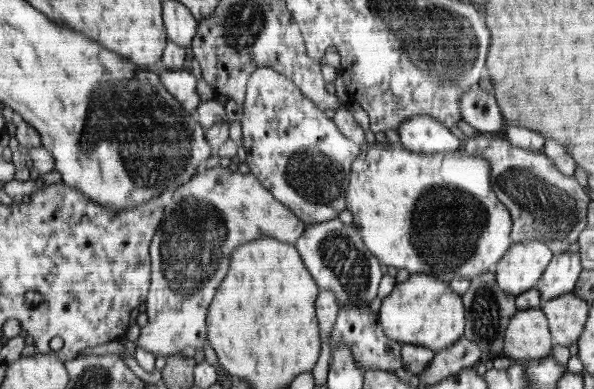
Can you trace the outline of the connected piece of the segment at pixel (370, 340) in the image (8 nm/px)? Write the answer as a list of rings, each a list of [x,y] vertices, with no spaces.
[[[349,305],[340,307],[337,320],[333,327],[331,327],[331,333],[329,334],[330,351],[335,352],[335,348],[343,342],[345,346],[349,346],[349,350],[351,350],[351,354],[355,358],[355,364],[362,371],[379,368],[383,371],[393,372],[397,368],[403,368],[401,358],[402,344],[387,338],[382,330],[379,317],[370,307]]]

